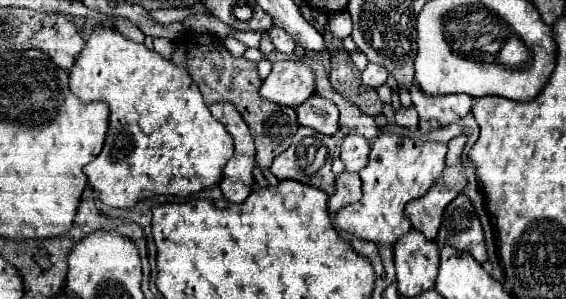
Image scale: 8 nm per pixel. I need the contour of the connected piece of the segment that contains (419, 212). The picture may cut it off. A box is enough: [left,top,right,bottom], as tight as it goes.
[406,136,466,240]

